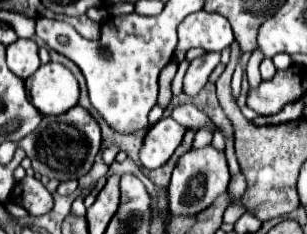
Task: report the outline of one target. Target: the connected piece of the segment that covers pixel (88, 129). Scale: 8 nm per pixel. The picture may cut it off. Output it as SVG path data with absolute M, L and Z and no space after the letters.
M75 105L59 117L43 117L39 127L19 141L19 147L25 149L37 175L45 175L57 181L79 179L91 169L93 159L101 147L101 129L87 109Z

